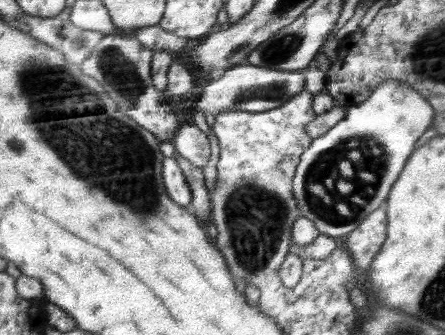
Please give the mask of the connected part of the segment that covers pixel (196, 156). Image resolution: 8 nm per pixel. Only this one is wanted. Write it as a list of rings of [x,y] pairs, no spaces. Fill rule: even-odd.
[[[184,123],[172,139],[176,147],[176,155],[183,156],[194,166],[204,167],[210,158],[210,142],[208,136],[200,131],[194,123]]]

